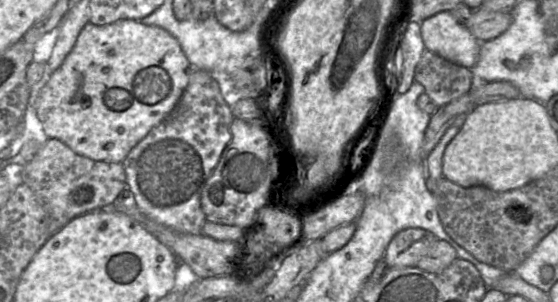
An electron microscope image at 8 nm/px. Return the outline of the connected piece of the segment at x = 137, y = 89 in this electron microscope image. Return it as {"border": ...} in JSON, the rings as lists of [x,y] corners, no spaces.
{"border":[[[130,19],[118,20],[106,25],[87,23],[63,63],[55,71],[51,73],[48,71],[48,81],[36,100],[37,116],[48,138],[60,140],[75,153],[95,161],[122,163],[130,150],[173,110],[188,85],[189,76],[193,70],[194,67],[187,59],[177,39],[161,27],[145,25]]]}

